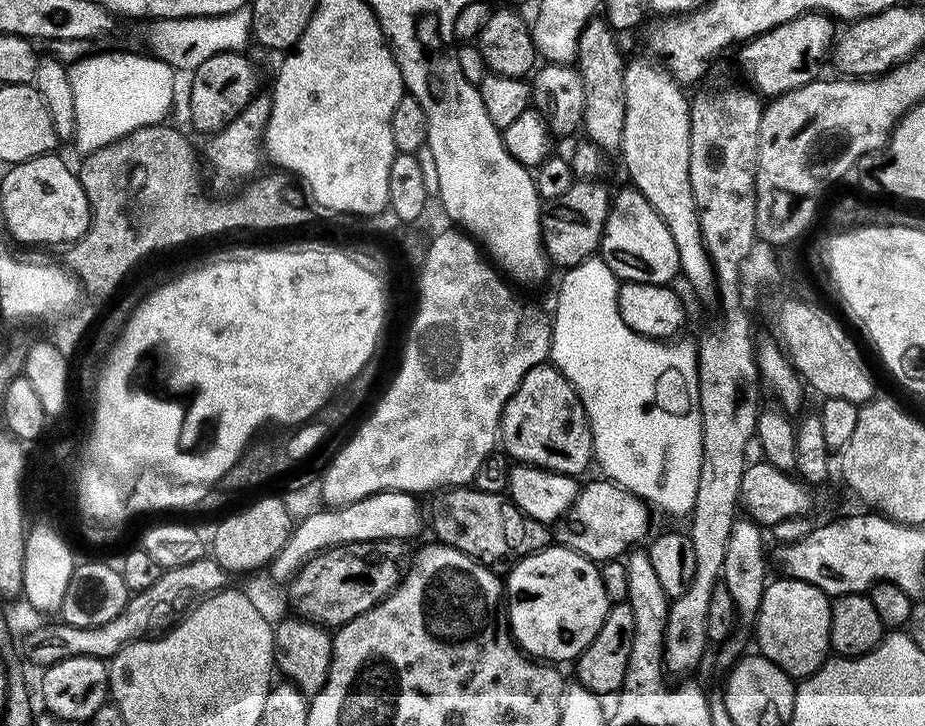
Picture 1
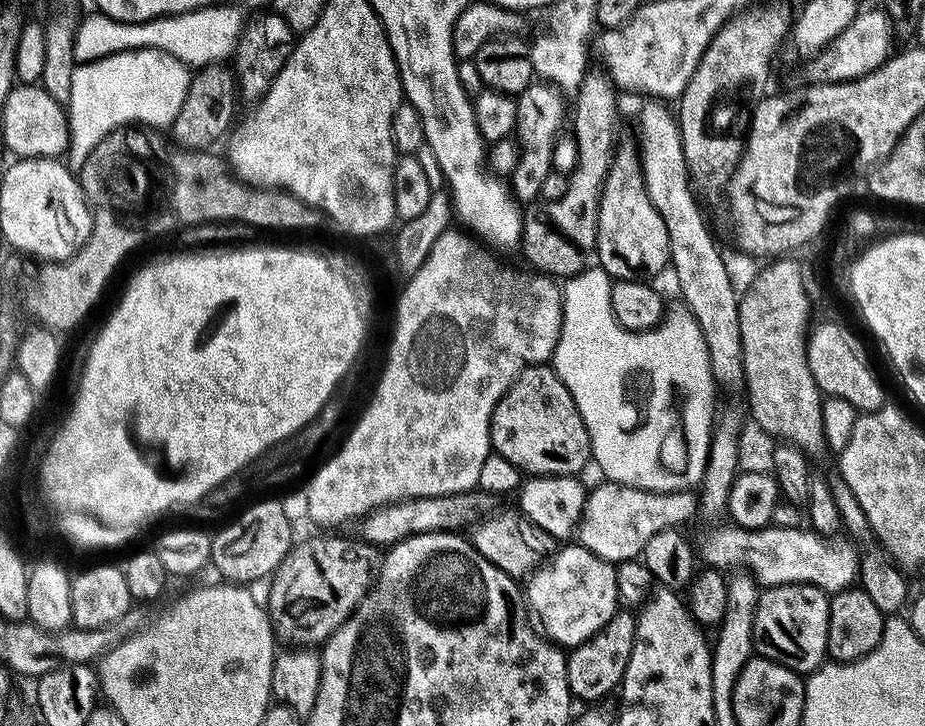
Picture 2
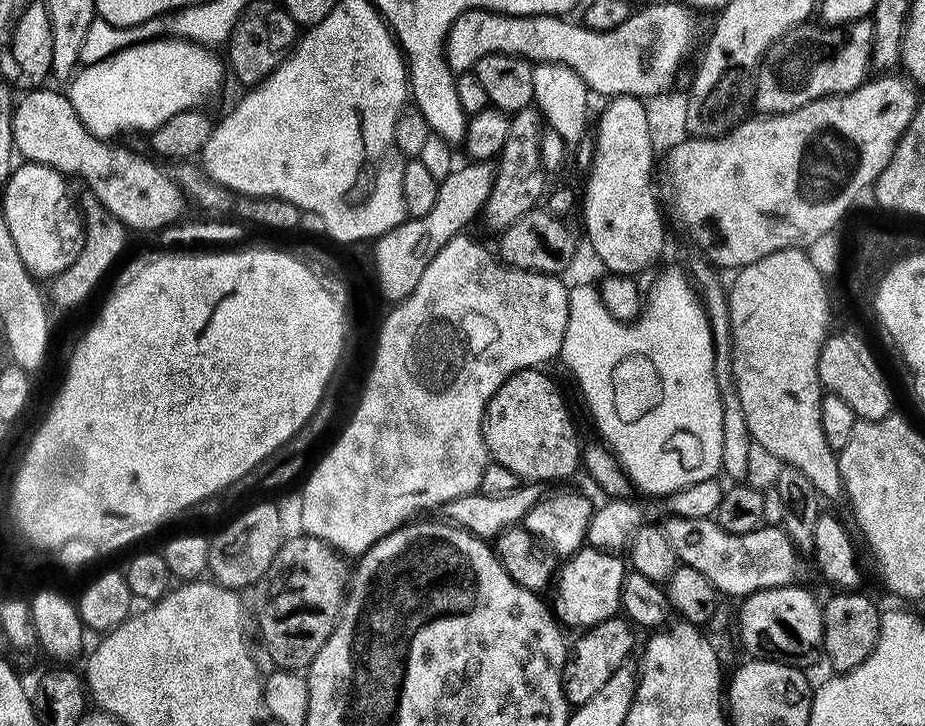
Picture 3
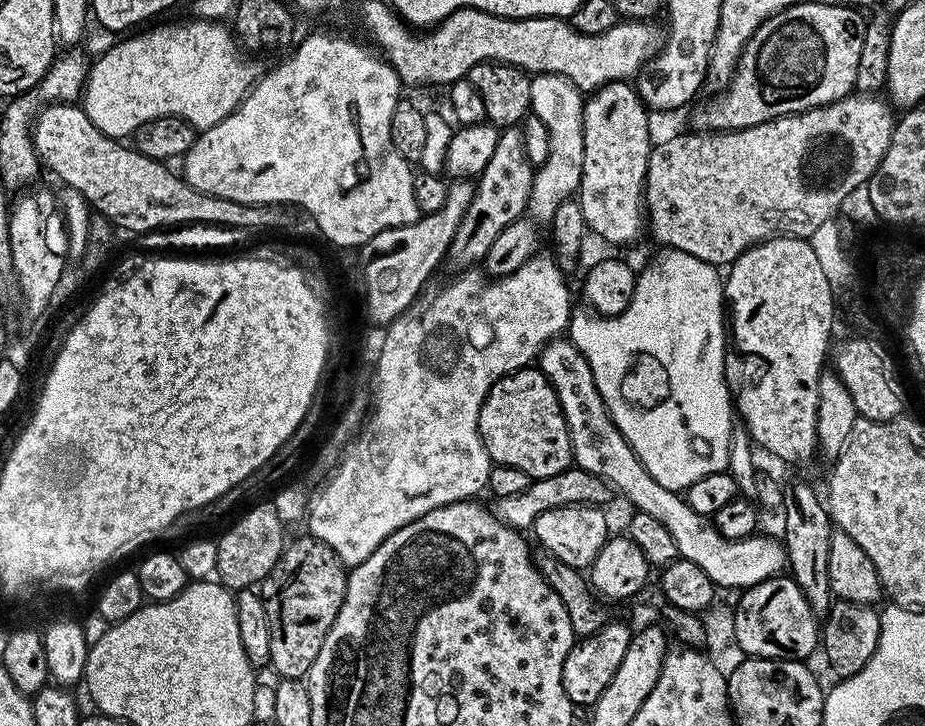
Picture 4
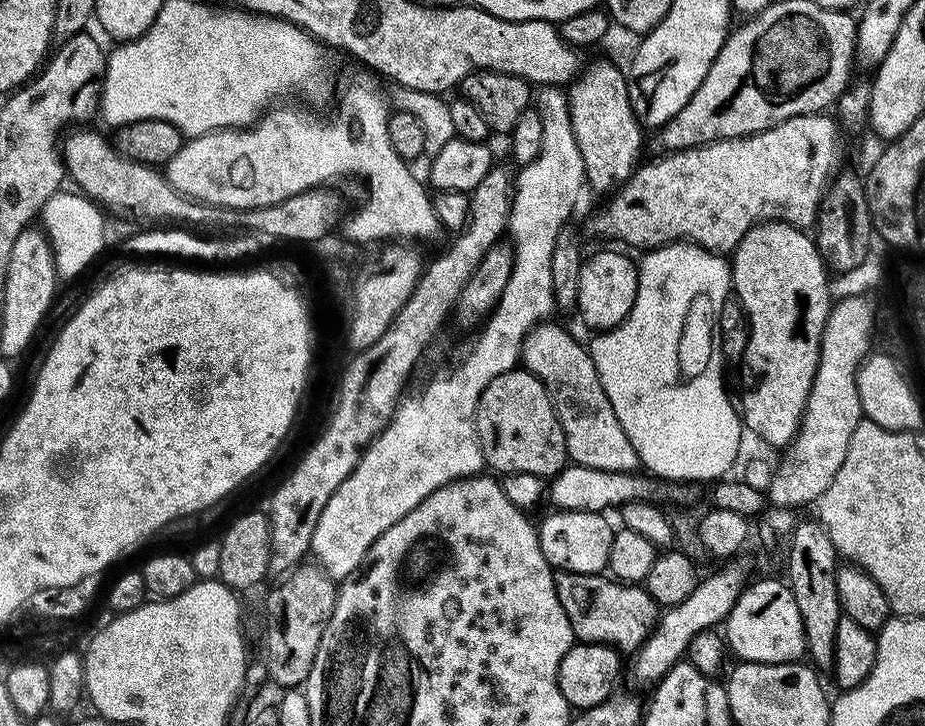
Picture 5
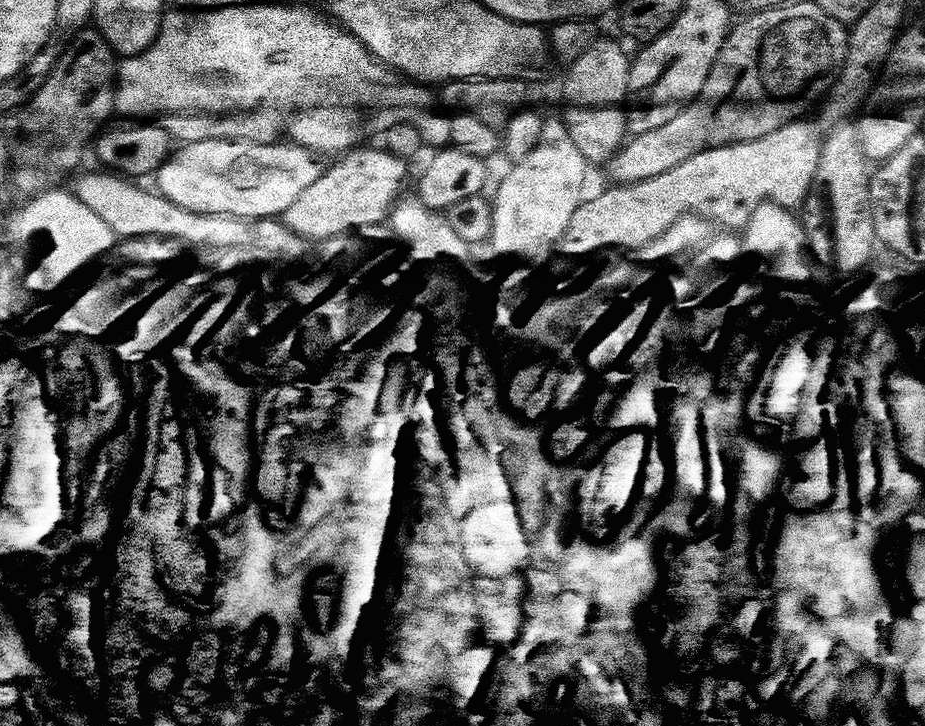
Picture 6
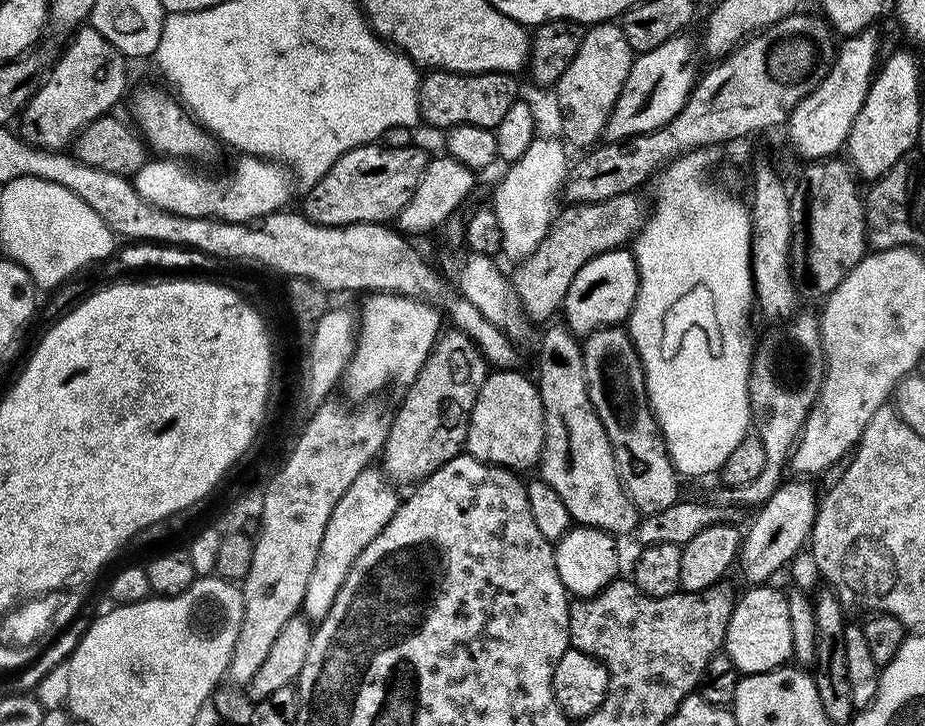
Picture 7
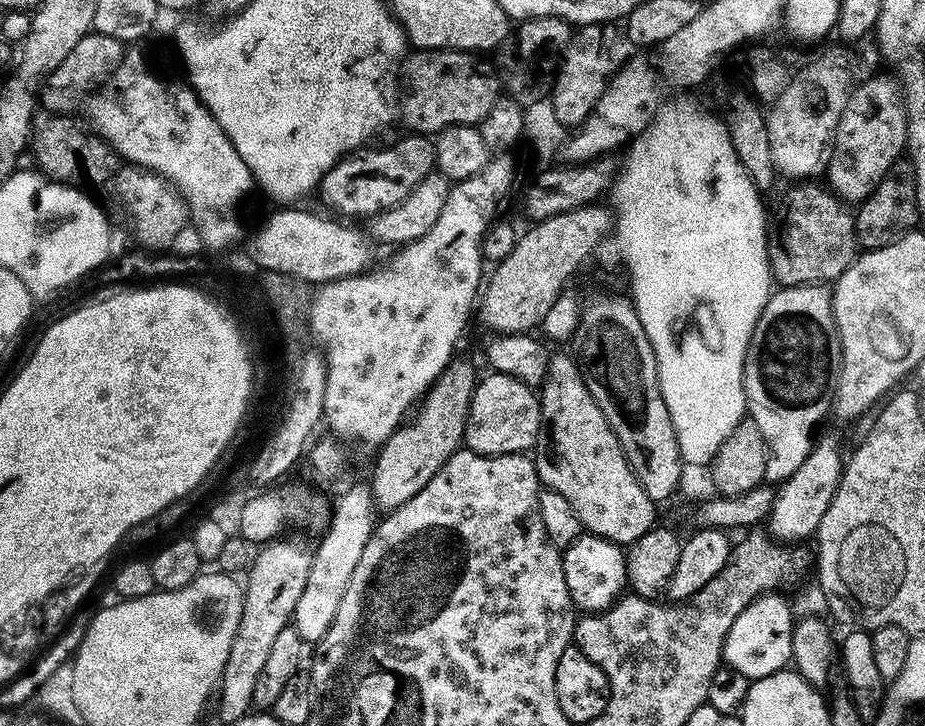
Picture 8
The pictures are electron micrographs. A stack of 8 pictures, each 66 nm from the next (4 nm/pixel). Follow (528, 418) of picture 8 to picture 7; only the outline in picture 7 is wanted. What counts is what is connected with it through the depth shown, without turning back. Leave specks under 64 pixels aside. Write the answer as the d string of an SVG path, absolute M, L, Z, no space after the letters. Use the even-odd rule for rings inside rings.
M520 370L489 371L486 382L482 382L482 390L478 390L478 398L474 402L474 410L468 416L467 455L473 456L484 464L497 464L499 468L521 470L539 465L542 446L544 445L544 407L540 397L540 389L520 373Z

